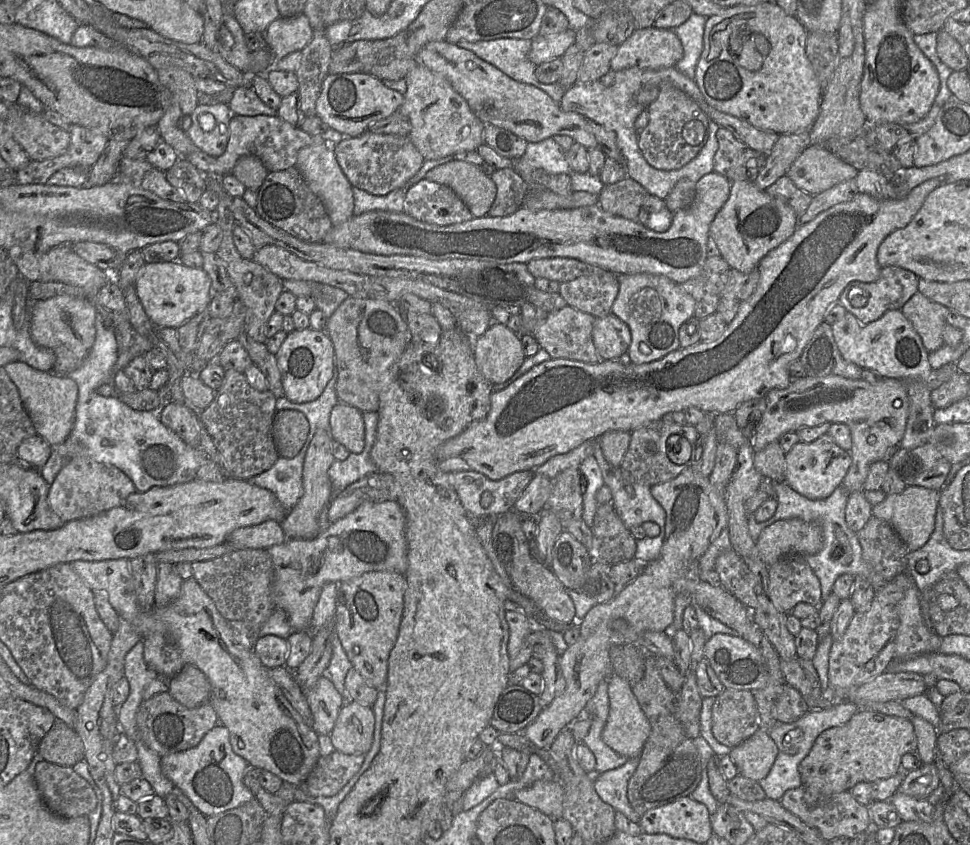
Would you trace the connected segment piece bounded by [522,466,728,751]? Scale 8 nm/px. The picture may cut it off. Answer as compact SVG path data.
M689 466L675 478L650 486L650 492L665 511L664 539L660 554L656 559L650 561L644 570L629 584L621 589L616 586L616 595L610 601L597 603L591 607L581 620L578 640L559 654L557 694L553 701L543 708L534 721L522 732L537 748L550 751L550 746L557 735L583 714L599 683L602 680L607 680L606 677L609 673L613 673L609 657L609 650L612 646L636 644L641 634L645 631L666 632L673 622L674 599L676 597L673 583L678 578L690 574L691 564L706 552L710 544L727 527L728 511L724 495L710 483L709 476L705 477L693 473Z

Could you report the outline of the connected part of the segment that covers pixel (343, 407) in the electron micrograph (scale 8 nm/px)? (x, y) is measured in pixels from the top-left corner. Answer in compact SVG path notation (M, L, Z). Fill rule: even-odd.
M339 401L330 414L332 439L345 446L351 453L364 448L363 412L354 406Z

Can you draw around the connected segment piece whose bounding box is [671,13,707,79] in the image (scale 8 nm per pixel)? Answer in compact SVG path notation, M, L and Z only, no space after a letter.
M692 13L690 17L674 30L683 46L683 57L675 67L690 79L694 79L696 66L704 46L704 26L706 17Z

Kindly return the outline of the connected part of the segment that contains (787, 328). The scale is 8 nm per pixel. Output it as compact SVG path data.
M932 178L924 181L913 188L901 199L877 199L868 194L857 193L856 196L847 202L839 203L817 215L813 220L800 224L794 233L782 244L767 253L757 266L760 279L754 293L744 301L735 318L726 325L723 333L714 341L699 343L680 347L670 352L663 358L644 364L623 364L619 360L603 360L597 363L585 363L582 361L563 358L550 358L538 365L533 366L525 374L520 376L510 385L498 392L492 392L490 396L490 410L485 419L470 425L461 434L447 440L440 445L436 451L438 467L441 471L452 473L456 471L476 471L485 475L491 480L500 480L512 473L533 470L542 465L549 458L567 453L578 447L584 441L598 439L603 433L611 430L633 431L640 426L647 425L661 419L668 412L683 411L688 407L696 407L703 412L711 413L733 413L743 402L764 397L769 391L785 388L791 382L788 373L788 365L798 360L811 339L817 327L824 322L824 317L829 309L838 302L841 293L852 282L871 283L878 279L882 267L877 262L877 250L882 241L893 231L904 228L911 221L914 215L921 208L925 198L937 187L943 184L942 179Z

